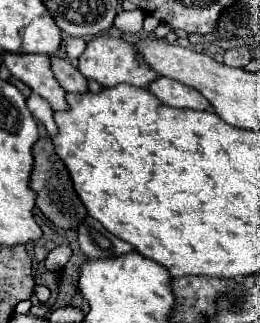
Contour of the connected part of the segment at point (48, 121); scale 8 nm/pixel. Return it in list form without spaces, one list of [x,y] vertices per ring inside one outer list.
[[[32,93],[26,99],[26,103],[28,103],[30,113],[44,123],[44,127],[50,133],[50,137],[56,137],[58,135],[58,127],[56,127],[56,121],[54,121],[54,109],[50,107],[50,103],[46,103],[46,99],[40,99],[36,93]]]

